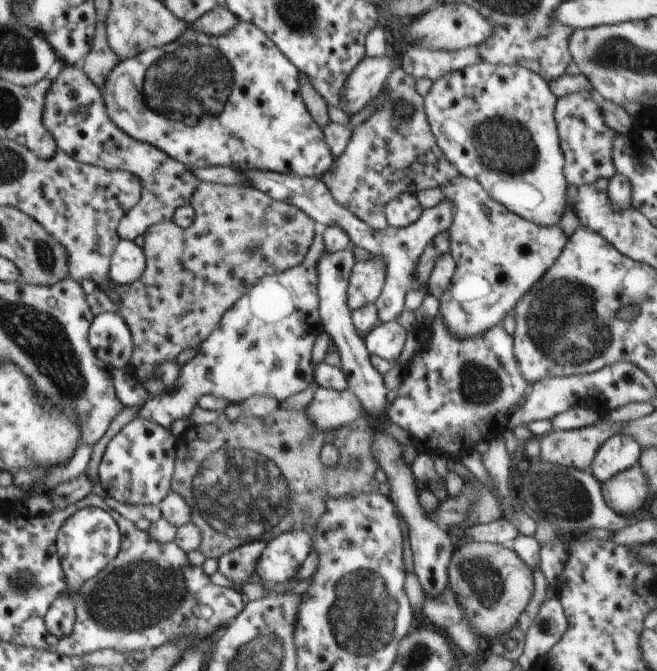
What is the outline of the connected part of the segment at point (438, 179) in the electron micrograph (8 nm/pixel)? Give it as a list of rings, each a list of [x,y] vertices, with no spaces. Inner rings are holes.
[[[397,67],[383,88],[384,100],[378,102],[377,110],[368,120],[354,127],[344,153],[321,177],[332,198],[376,232],[389,227],[384,206],[393,197],[402,192],[416,195],[426,188],[440,188],[458,175],[458,170],[450,166],[436,144],[425,114],[424,98],[416,91],[416,80]],[[396,102],[408,102],[414,112],[408,118],[400,118],[396,114]]]

